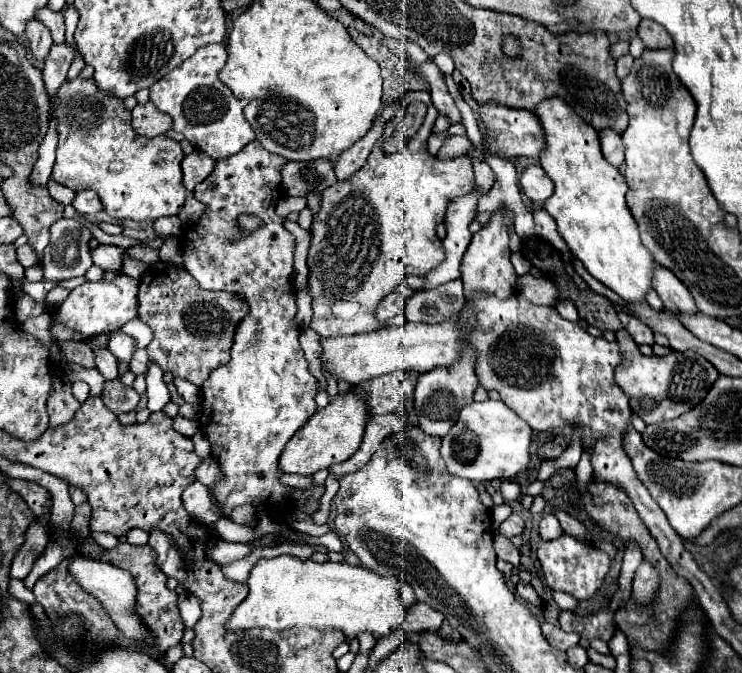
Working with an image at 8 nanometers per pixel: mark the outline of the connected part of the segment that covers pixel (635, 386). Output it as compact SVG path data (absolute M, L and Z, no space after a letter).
M619 331L615 333L615 337L623 355L621 365L615 369L615 381L629 397L631 411L637 413L645 423L661 423L687 413L705 397L705 393L719 377L717 369L695 351L685 351L685 353L671 351L665 357L657 355L647 357L639 351L639 347L633 343L627 331Z

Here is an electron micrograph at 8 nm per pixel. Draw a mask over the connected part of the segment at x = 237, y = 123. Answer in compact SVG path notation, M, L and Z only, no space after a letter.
M221 43L205 45L169 75L165 75L165 79L157 81L151 87L151 101L163 113L173 117L173 129L185 135L185 139L197 151L207 153L215 161L239 153L247 143L255 139L255 133L243 115L243 107L247 103L235 99L231 95L231 89L219 79L219 71L227 61L225 53L227 51Z

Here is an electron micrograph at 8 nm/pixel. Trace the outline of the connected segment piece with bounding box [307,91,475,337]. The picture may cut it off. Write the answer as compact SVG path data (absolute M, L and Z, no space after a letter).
M429 91L409 93L427 103L427 115L419 131L405 141L397 153L383 153L379 143L373 147L367 163L345 183L335 183L323 191L321 209L313 217L311 225L311 247L309 247L309 293L313 299L313 321L311 329L321 337L355 335L381 329L383 323L375 319L377 303L393 293L405 275L427 275L437 263L445 259L445 249L435 233L435 227L445 219L445 207L449 201L473 191L473 167L469 157L457 157L439 161L427 153L427 139L437 119L437 109L431 103Z

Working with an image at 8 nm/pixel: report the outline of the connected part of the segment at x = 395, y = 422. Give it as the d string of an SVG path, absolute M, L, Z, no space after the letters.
M389 413L389 415L373 415L369 419L369 423L365 425L365 435L363 435L363 443L357 449L357 453L353 457L349 457L343 463L337 463L333 467L329 467L329 473L335 475L335 479L341 479L353 471L359 471L369 459L371 455L377 451L377 447L383 443L383 439L391 433L403 431L405 423L403 417L397 413Z

